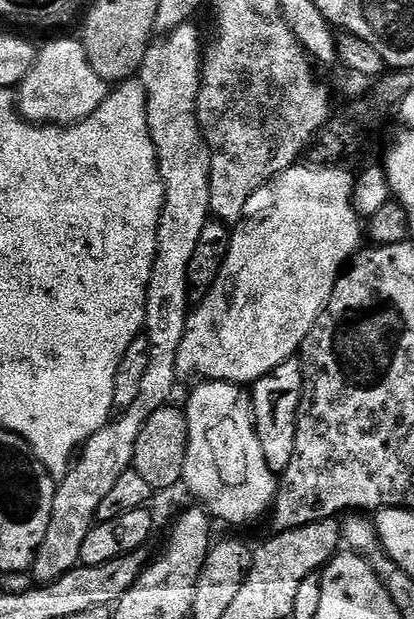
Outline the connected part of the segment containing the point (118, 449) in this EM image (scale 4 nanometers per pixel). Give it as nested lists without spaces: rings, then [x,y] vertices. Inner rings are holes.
[[[194,22],[181,25],[177,29],[166,32],[156,38],[145,53],[145,61],[139,66],[137,82],[145,89],[147,98],[147,124],[153,137],[155,152],[159,158],[161,181],[165,185],[165,205],[161,213],[161,221],[157,229],[157,257],[153,261],[153,273],[149,277],[147,290],[147,322],[145,334],[149,341],[149,369],[141,381],[141,389],[137,393],[137,401],[133,405],[122,408],[111,422],[107,423],[89,437],[78,452],[73,466],[67,475],[58,480],[53,497],[53,513],[49,517],[49,529],[45,529],[45,541],[35,554],[33,564],[34,582],[46,585],[57,581],[65,573],[80,566],[81,545],[85,545],[85,537],[89,537],[92,527],[97,522],[101,509],[101,501],[113,490],[113,484],[121,478],[121,473],[132,470],[133,449],[137,445],[137,437],[141,429],[145,429],[145,421],[157,413],[157,409],[168,406],[175,395],[175,386],[181,382],[177,369],[177,353],[181,349],[181,341],[187,332],[187,317],[191,293],[189,291],[189,260],[197,249],[197,241],[201,238],[201,229],[205,229],[211,214],[211,151],[203,140],[203,130],[199,128],[199,118],[195,112],[195,102],[199,96],[199,76],[203,70],[205,54],[204,40],[199,40],[199,31]]]

